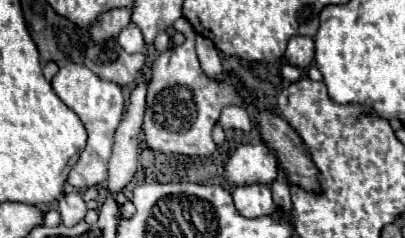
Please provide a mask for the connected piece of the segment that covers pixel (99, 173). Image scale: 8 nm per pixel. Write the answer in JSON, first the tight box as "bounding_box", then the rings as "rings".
{"bounding_box":[52,62,124,190],"rings":[[[68,62],[60,66],[60,72],[52,80],[52,88],[58,94],[58,98],[70,106],[78,118],[82,120],[86,132],[88,132],[88,142],[86,148],[82,150],[78,162],[68,174],[68,184],[80,190],[86,190],[90,186],[100,186],[106,176],[108,176],[108,160],[112,154],[112,144],[114,144],[114,130],[122,118],[124,112],[124,96],[118,84],[100,80],[94,72],[90,72],[86,66]]]}

